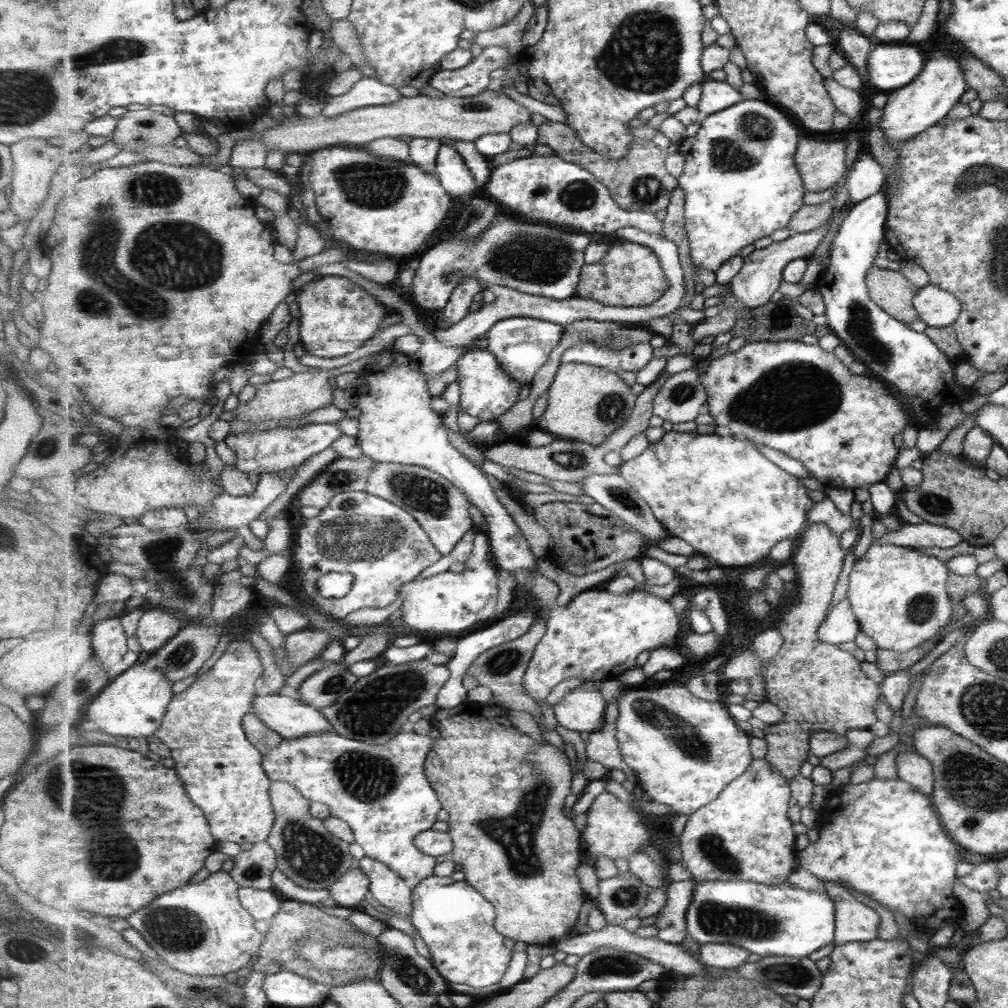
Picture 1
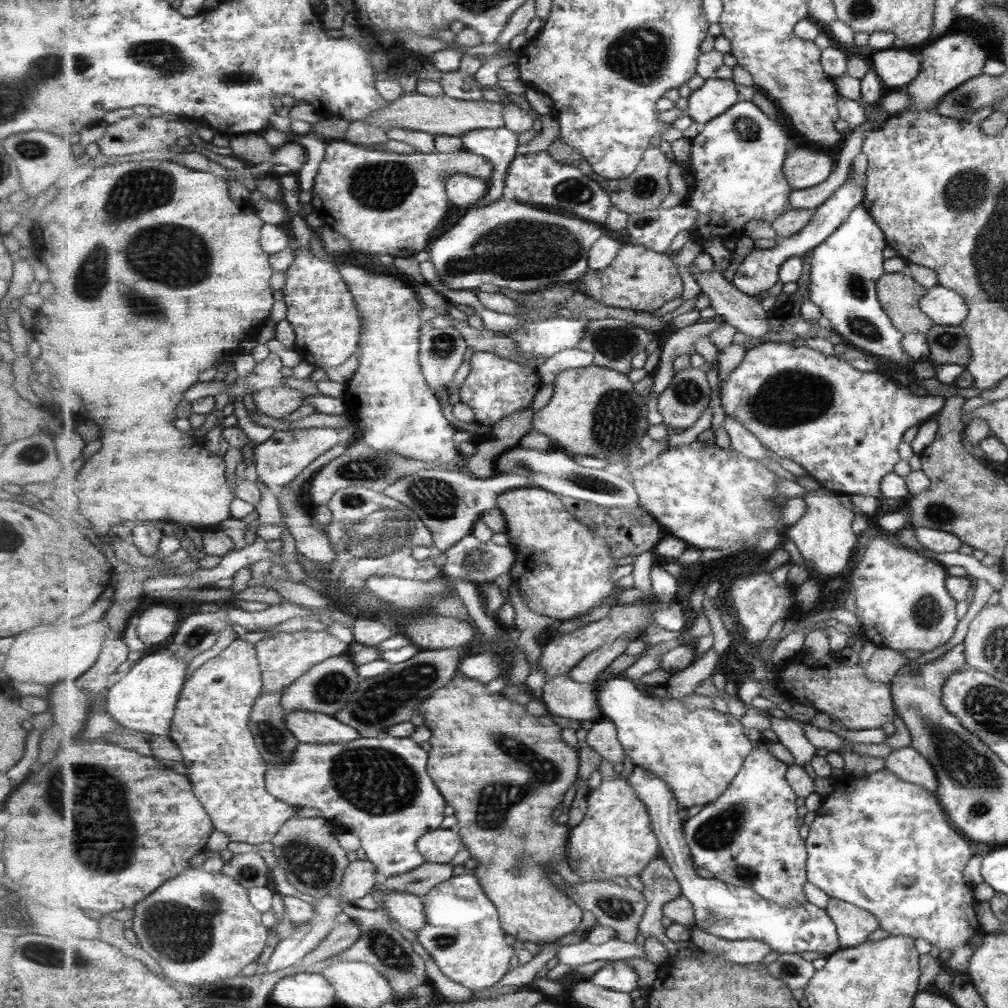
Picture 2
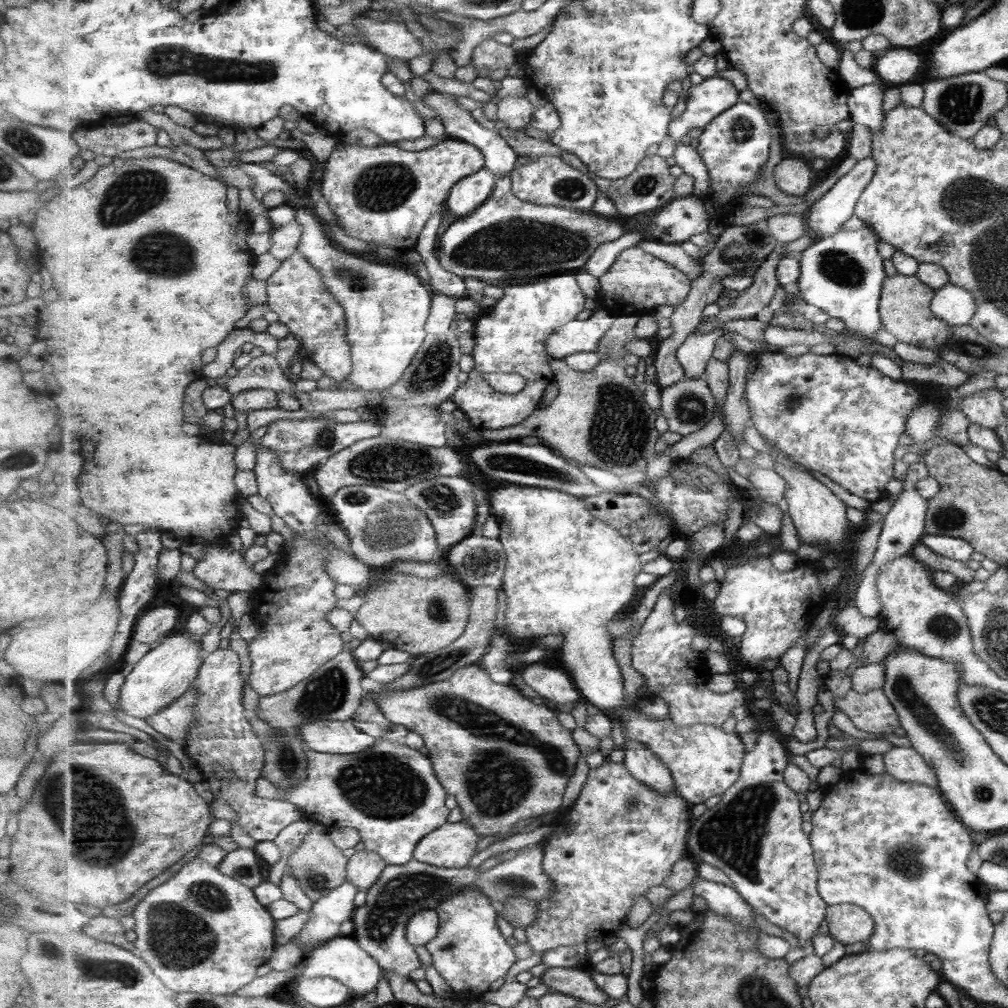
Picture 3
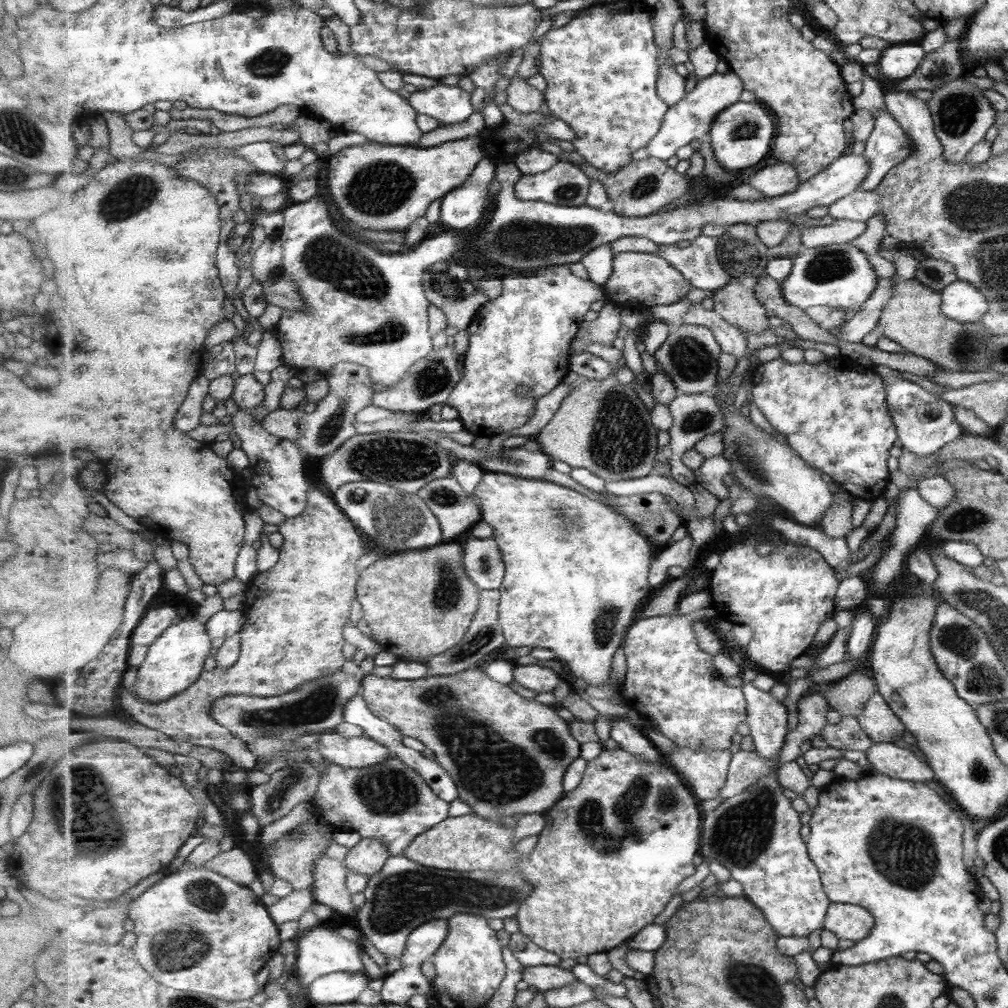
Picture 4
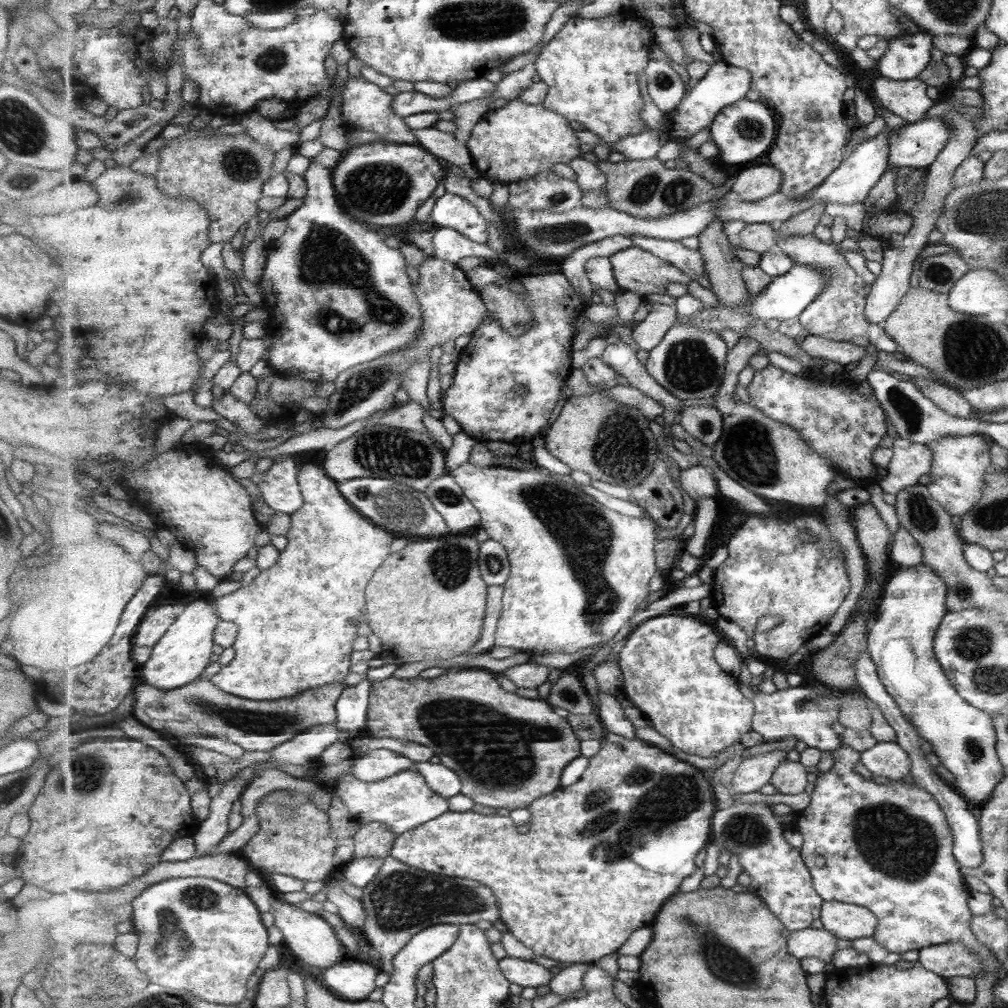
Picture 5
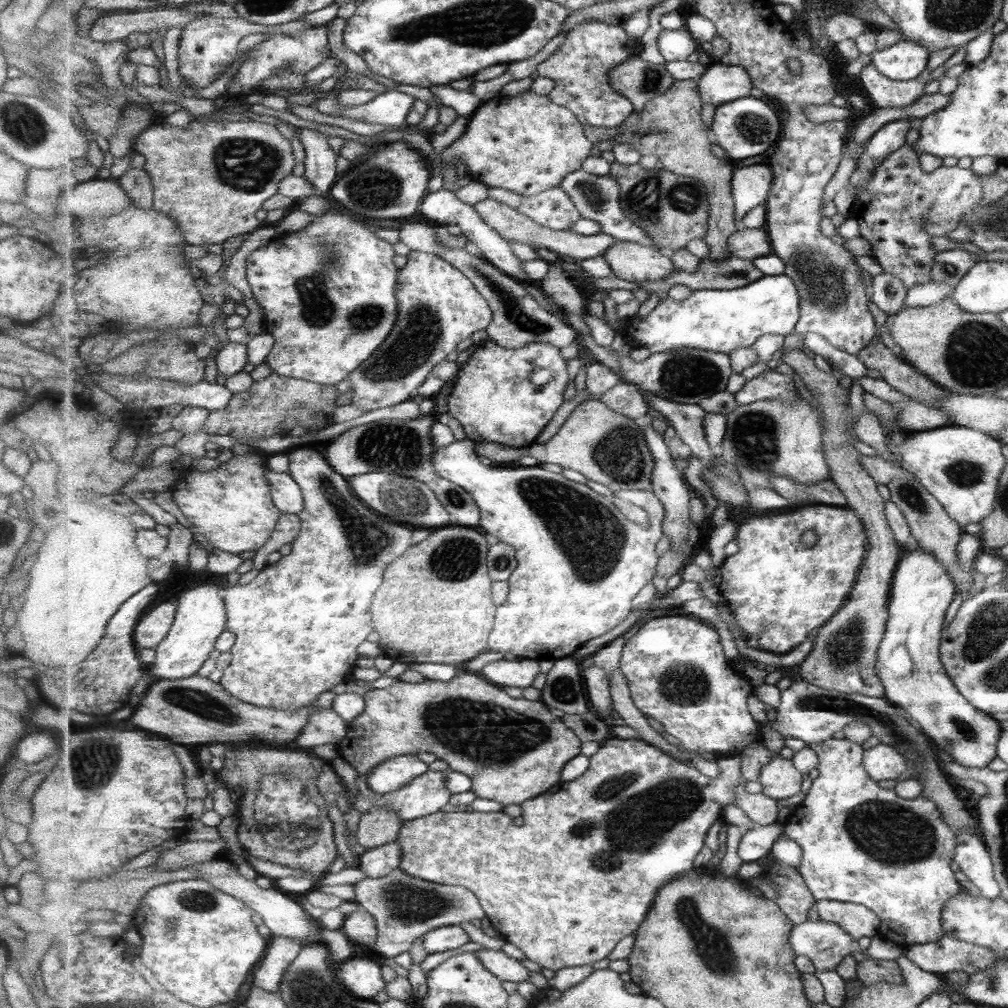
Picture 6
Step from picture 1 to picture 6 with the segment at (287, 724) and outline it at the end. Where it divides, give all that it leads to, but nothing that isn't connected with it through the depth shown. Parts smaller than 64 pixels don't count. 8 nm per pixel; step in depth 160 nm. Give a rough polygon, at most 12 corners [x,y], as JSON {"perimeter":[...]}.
{"perimeter":[[417,755],[397,756],[368,774],[367,786],[389,794],[429,771]]}

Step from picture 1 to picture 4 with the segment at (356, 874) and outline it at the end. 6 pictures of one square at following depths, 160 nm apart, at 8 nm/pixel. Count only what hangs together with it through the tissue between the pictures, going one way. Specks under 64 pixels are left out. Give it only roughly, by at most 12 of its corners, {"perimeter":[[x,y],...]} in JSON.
{"perimeter":[[361,838],[349,850],[349,870],[372,877],[390,850],[378,838]]}

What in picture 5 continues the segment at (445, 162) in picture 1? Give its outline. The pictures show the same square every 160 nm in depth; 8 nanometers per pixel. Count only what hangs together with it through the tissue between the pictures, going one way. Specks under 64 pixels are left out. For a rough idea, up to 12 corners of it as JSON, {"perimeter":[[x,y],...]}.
{"perimeter":[[446,193],[434,204],[437,228],[487,245],[489,226],[467,199]]}

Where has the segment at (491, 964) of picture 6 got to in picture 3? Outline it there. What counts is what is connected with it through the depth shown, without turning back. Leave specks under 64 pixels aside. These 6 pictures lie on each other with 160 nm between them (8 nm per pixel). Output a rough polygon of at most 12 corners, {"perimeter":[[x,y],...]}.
{"perimeter":[[585,967],[548,968],[549,991],[605,1006],[610,998]]}

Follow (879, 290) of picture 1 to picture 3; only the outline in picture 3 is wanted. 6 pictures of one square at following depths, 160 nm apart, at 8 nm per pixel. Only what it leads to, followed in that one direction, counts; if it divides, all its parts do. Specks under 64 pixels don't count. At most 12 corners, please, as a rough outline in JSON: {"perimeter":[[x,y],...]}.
{"perimeter":[[915,276],[882,282],[878,315],[897,342],[939,354],[951,329]]}

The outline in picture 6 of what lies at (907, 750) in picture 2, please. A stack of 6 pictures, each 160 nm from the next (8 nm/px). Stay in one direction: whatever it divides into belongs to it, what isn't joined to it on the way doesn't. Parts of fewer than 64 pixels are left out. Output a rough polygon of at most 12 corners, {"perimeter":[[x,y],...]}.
{"perimeter":[[877,744],[864,753],[875,782],[894,780],[906,759],[895,748]]}

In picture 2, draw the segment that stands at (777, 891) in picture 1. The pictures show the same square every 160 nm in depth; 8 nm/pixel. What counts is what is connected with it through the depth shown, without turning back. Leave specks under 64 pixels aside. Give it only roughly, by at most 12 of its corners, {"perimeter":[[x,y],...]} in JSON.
{"perimeter":[[630,769],[695,926],[781,954],[842,950],[809,902],[779,906],[751,887],[699,876],[668,782]]}

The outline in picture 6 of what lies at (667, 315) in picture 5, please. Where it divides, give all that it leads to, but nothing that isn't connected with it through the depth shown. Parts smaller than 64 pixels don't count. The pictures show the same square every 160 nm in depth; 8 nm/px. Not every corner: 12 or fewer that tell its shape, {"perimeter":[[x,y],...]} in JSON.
{"perimeter":[[704,258],[696,272],[679,268],[669,278],[639,286],[659,293],[675,285],[692,291],[733,290],[765,274],[753,261]]}

